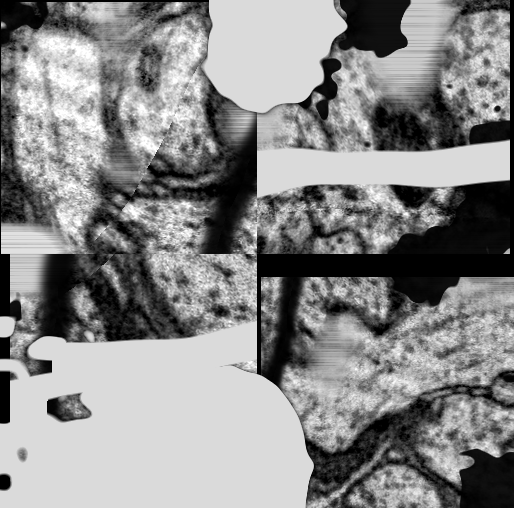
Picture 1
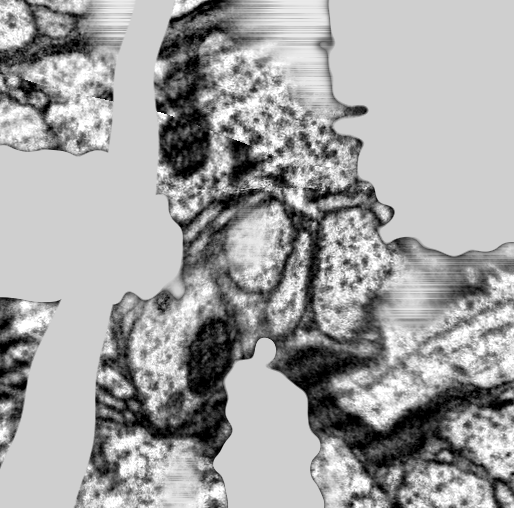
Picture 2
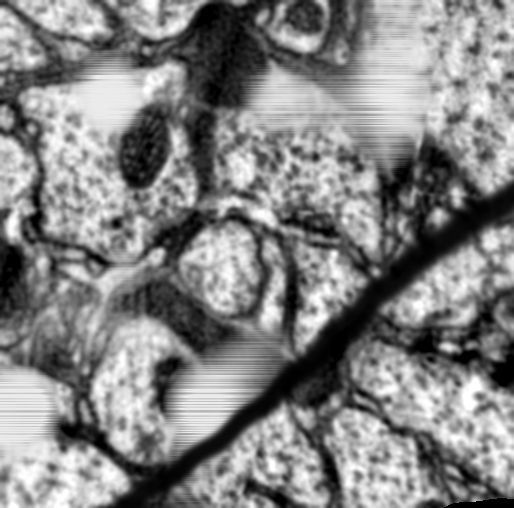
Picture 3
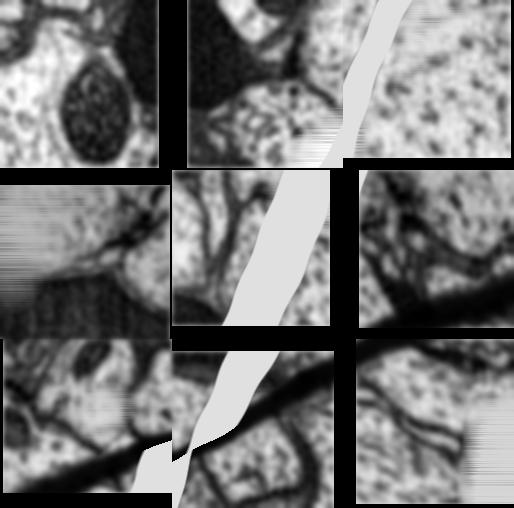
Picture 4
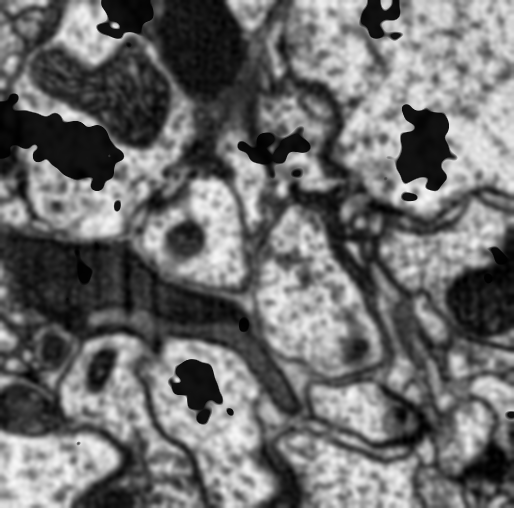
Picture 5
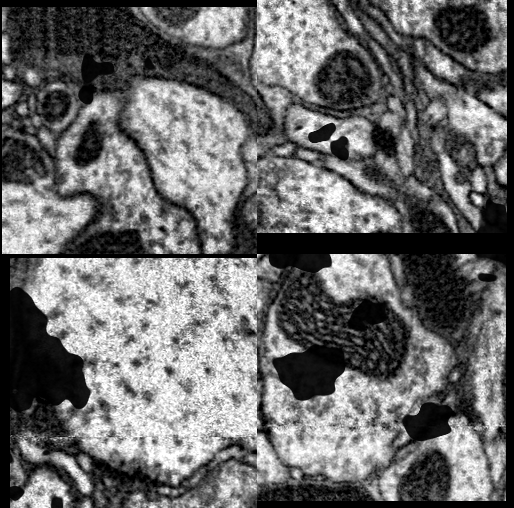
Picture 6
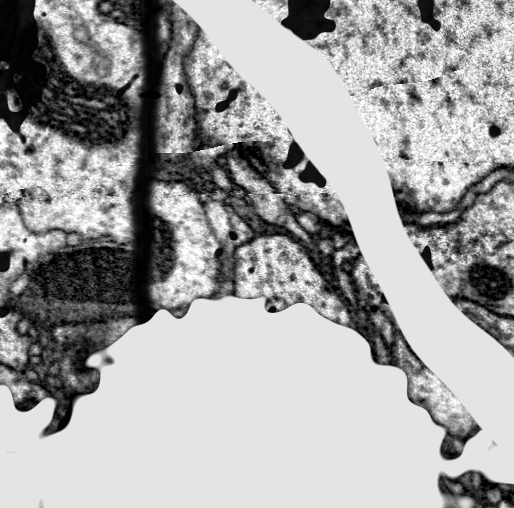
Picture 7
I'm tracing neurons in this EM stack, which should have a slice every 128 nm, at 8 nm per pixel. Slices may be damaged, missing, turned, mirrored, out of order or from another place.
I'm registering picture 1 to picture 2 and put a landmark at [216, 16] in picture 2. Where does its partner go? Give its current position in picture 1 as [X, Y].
[466, 1]

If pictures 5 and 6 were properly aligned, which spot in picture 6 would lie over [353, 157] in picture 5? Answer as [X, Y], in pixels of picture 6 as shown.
[106, 414]

